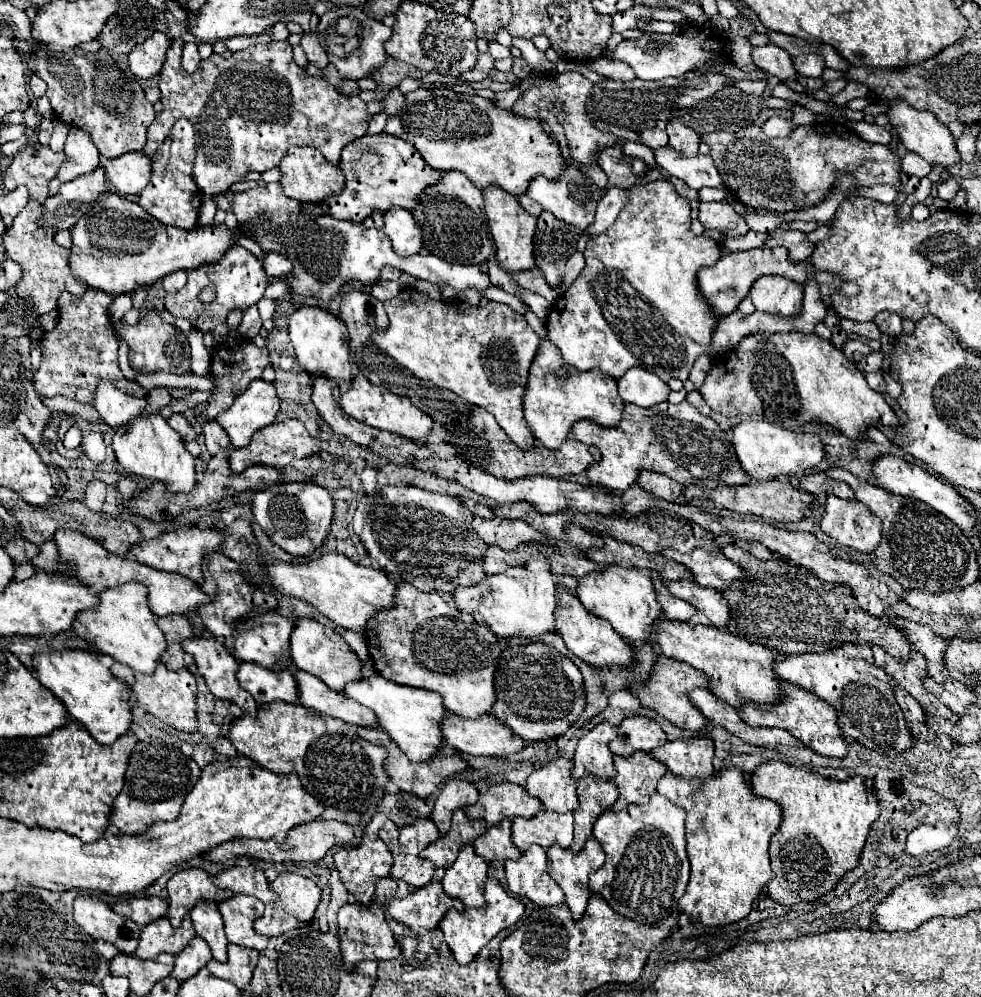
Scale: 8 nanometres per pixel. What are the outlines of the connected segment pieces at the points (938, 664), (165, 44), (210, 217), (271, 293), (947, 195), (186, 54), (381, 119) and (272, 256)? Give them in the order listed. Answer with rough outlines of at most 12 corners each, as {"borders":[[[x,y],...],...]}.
{"borders":[[[918,625],[910,643],[926,657],[928,673],[946,679],[942,661],[946,641]],[[160,31],[128,53],[130,71],[142,79],[158,75],[168,37]],[[206,195],[198,225],[212,225],[216,215],[214,197]],[[272,279],[266,287],[266,299],[282,299],[288,295],[284,279]],[[956,179],[938,185],[938,197],[950,201],[960,185]],[[185,43],[182,67],[194,71],[201,61],[197,44]],[[386,113],[370,119],[368,133],[378,135],[386,127]],[[280,253],[264,257],[268,277],[286,277],[292,261]]]}

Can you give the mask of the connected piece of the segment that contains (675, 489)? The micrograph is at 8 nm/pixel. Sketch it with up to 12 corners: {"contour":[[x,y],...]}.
{"contour":[[640,471],[638,485],[654,497],[686,503],[684,485],[674,479]]}

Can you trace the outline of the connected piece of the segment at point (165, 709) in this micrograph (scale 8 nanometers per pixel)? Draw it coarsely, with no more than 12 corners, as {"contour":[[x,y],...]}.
{"contour":[[160,661],[154,675],[114,663],[130,705],[196,731],[196,679]]}

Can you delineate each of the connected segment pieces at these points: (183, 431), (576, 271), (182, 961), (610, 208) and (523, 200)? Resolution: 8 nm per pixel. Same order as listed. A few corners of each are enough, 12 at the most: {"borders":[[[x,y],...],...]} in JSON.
{"borders":[[[172,413],[168,423],[184,441],[198,437],[182,413]],[[576,253],[566,263],[566,275],[560,293],[572,285],[572,281],[584,269],[584,253]],[[194,937],[180,955],[172,977],[186,981],[212,959],[204,939]],[[610,187],[600,199],[590,237],[604,233],[628,203],[628,189]],[[520,195],[520,205],[534,217],[542,213],[540,203],[528,195]]]}

